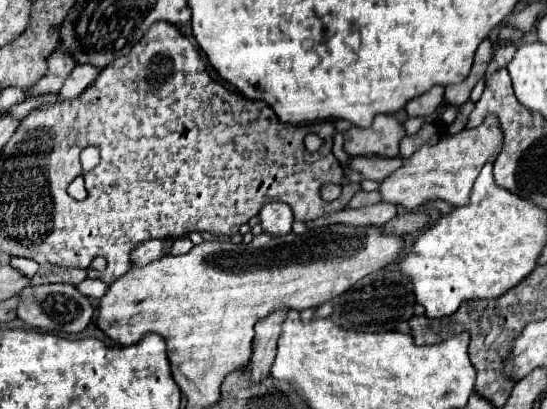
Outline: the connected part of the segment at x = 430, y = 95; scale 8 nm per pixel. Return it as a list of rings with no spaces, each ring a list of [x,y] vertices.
[[[432,87],[424,95],[412,99],[404,109],[408,117],[426,117],[432,115],[438,109],[438,105],[442,105],[442,101],[444,101],[444,87]]]

